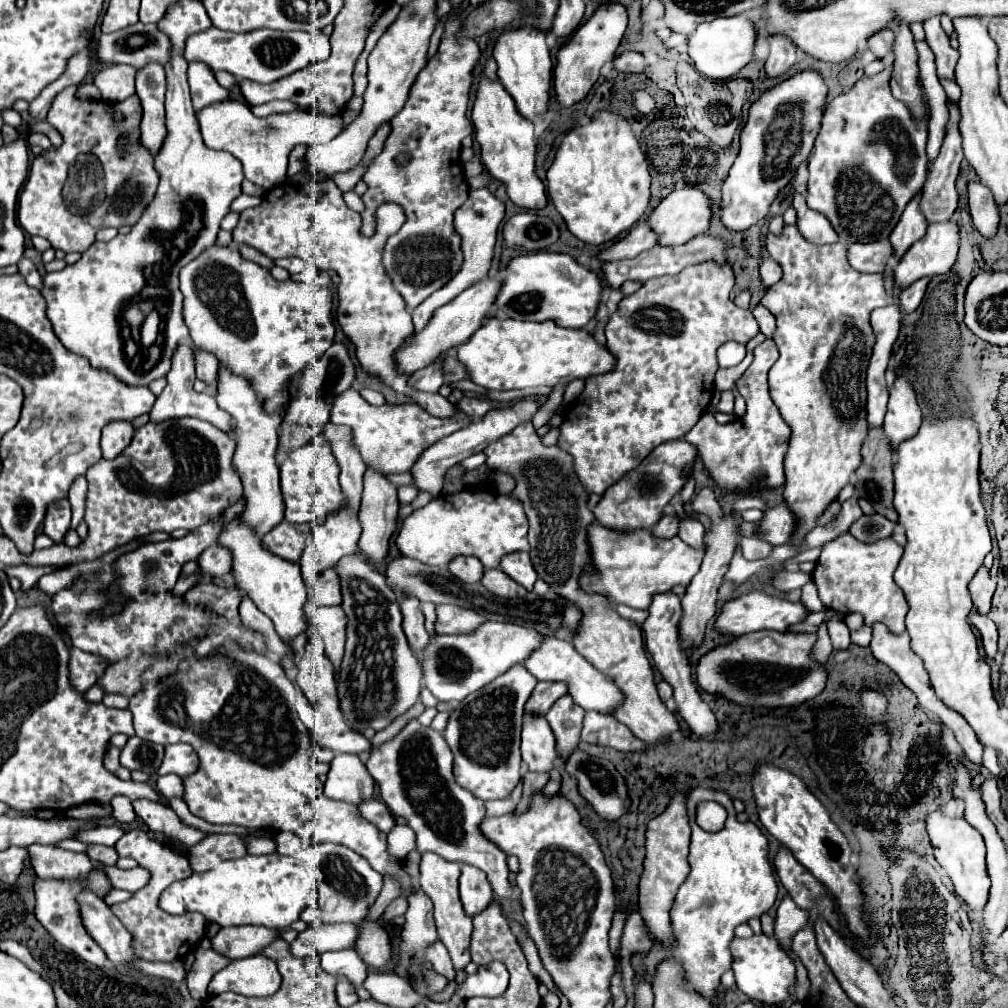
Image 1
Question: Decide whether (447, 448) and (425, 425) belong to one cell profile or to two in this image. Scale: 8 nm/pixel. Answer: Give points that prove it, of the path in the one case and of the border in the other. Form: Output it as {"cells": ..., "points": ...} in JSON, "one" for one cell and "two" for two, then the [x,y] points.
{"cells":"two","points":[[410,472],[415,462],[419,461],[419,458],[427,448],[430,448],[435,442],[454,434],[464,425],[470,424],[470,421]]}

